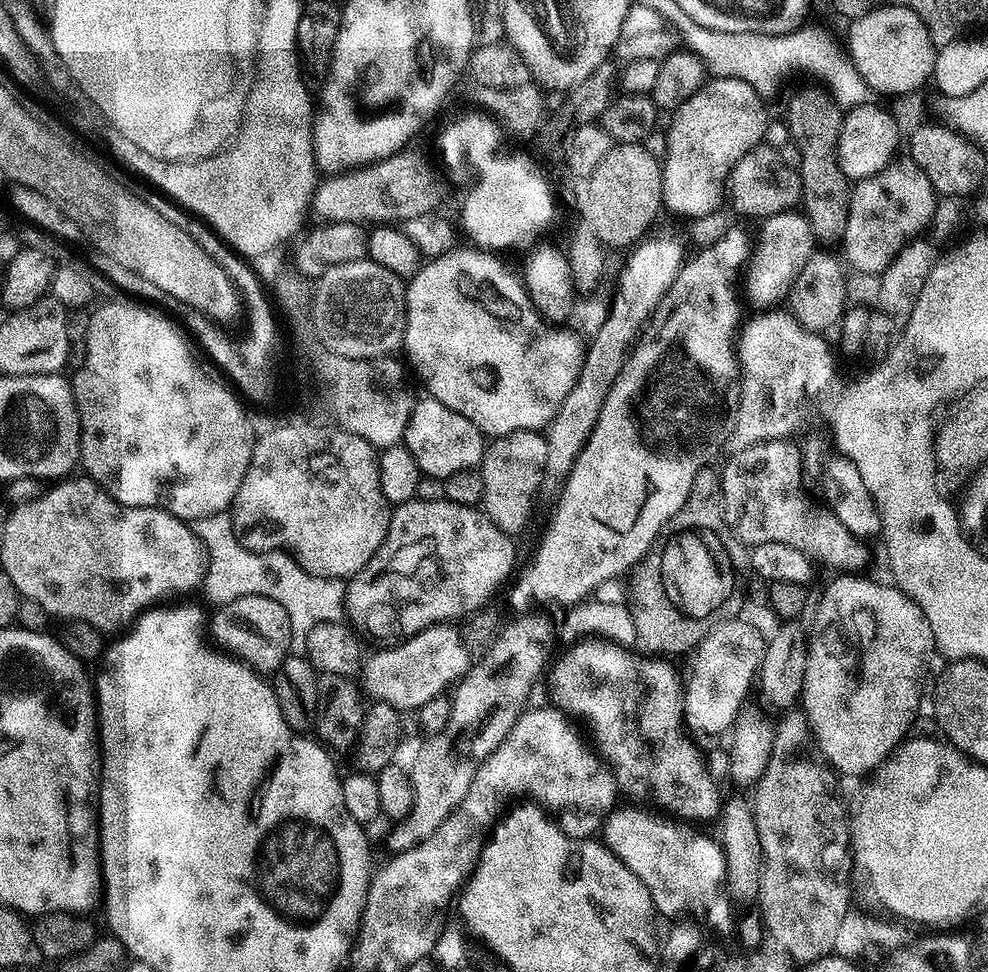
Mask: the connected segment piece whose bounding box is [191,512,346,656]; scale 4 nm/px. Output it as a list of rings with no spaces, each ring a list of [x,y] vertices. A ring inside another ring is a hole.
[[[219,512],[201,520],[191,521],[192,532],[208,551],[208,569],[204,575],[202,593],[212,606],[228,604],[243,596],[269,596],[286,610],[290,618],[290,653],[303,656],[306,638],[314,626],[322,622],[340,620],[344,610],[344,580],[331,580],[310,574],[287,552],[249,552],[236,540],[232,532],[232,518],[228,512]]]

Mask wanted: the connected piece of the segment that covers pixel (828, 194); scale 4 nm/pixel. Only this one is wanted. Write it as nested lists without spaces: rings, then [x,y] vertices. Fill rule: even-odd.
[[[812,86],[814,88],[808,89],[806,92],[800,93],[788,106],[788,116],[787,116],[787,126],[792,135],[791,143],[798,146],[798,150],[802,150],[802,162],[798,169],[801,178],[801,190],[803,192],[802,199],[802,211],[805,216],[807,216],[808,221],[810,222],[810,230],[816,235],[817,241],[824,246],[832,246],[828,244],[839,245],[844,239],[846,234],[846,218],[848,217],[848,207],[850,206],[850,198],[852,197],[852,190],[850,187],[850,181],[846,178],[846,174],[842,174],[842,166],[838,166],[836,161],[836,147],[838,146],[838,134],[840,133],[840,122],[842,119],[842,109],[835,103],[832,97],[828,94],[827,91],[824,91],[821,87]]]

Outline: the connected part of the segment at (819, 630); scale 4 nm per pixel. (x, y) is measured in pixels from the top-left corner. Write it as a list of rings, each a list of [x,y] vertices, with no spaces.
[[[840,574],[832,579],[834,580],[825,588],[816,606],[812,618],[812,628],[809,627],[808,630],[807,662],[800,697],[800,708],[806,715],[811,737],[824,760],[841,775],[844,773],[848,776],[861,775],[860,777],[863,777],[869,775],[881,762],[885,761],[909,735],[908,730],[911,728],[920,708],[922,686],[930,660],[936,652],[936,643],[933,638],[933,630],[930,629],[930,622],[922,613],[921,607],[895,585],[880,584],[858,574]]]

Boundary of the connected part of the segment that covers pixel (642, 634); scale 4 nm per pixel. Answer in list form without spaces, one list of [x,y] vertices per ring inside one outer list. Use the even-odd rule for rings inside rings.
[[[644,560],[632,569],[626,580],[626,607],[634,620],[635,647],[644,654],[691,653],[700,645],[698,626],[686,622],[680,614],[676,614],[666,604],[666,598],[660,594],[660,586],[656,580],[658,580],[658,574],[654,570],[654,562],[645,562]]]

